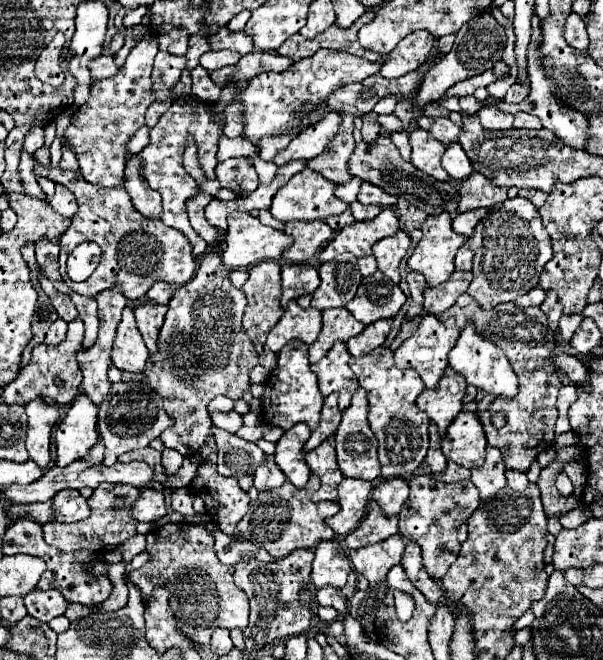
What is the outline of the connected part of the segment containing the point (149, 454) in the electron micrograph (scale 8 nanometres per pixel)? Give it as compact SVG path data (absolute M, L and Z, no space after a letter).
M142 448L142 450L132 450L132 452L126 452L122 456L118 456L120 462L134 462L134 460L142 460L146 462L148 466L154 466L154 464L160 464L160 452L154 450L154 448Z

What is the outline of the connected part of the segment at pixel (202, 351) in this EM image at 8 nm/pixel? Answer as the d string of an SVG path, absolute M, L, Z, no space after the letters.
M201 191L186 200L190 224L206 242L210 242L210 250L202 256L202 264L198 264L192 280L176 288L158 336L158 352L156 356L150 356L146 364L146 384L164 398L164 410L174 420L174 426L164 430L160 440L166 448L174 448L182 456L188 456L188 446L204 444L212 426L208 418L210 400L218 394L240 400L242 394L250 390L250 370L258 364L256 350L242 328L246 296L232 286L228 270L220 260L224 234L210 226L204 215L206 201L212 199Z

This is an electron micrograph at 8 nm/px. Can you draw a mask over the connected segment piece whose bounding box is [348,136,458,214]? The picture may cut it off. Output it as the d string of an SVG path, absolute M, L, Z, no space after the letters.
M380 136L374 144L366 144L366 142L356 144L356 150L352 152L352 156L348 160L348 170L352 176L374 184L374 186L386 190L388 194L406 198L408 202L416 204L416 208L424 210L426 214L442 214L442 212L456 214L456 196L458 196L456 184L438 182L438 180L430 178L428 174L420 172L418 168L414 168L410 162L402 160L402 156L398 154L398 148L390 142L388 136Z

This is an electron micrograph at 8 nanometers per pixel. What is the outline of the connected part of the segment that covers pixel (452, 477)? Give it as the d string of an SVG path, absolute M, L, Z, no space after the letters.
M448 462L446 470L442 474L434 474L432 472L432 476L436 480L442 480L442 482L462 482L462 480L468 480L470 478L470 470L458 466L456 462Z

